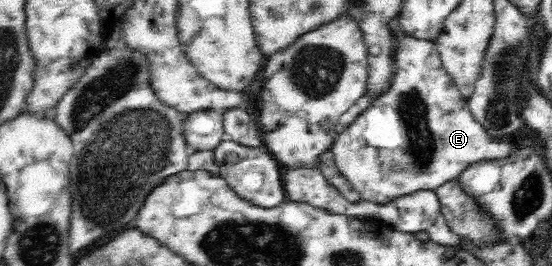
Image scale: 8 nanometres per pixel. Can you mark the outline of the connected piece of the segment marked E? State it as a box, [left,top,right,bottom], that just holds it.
[332,16,515,204]

